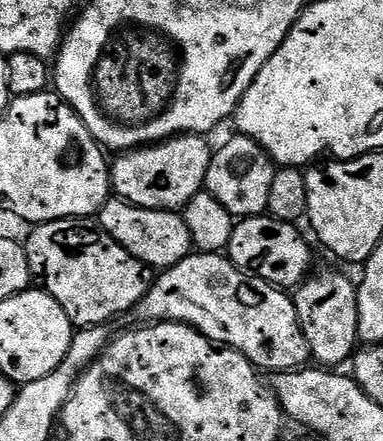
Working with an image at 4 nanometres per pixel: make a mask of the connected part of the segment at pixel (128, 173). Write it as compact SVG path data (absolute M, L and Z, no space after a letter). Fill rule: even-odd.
M176 135L165 143L136 147L119 154L110 168L113 194L144 209L181 212L186 203L203 190L212 154L212 147L206 141L200 135Z

